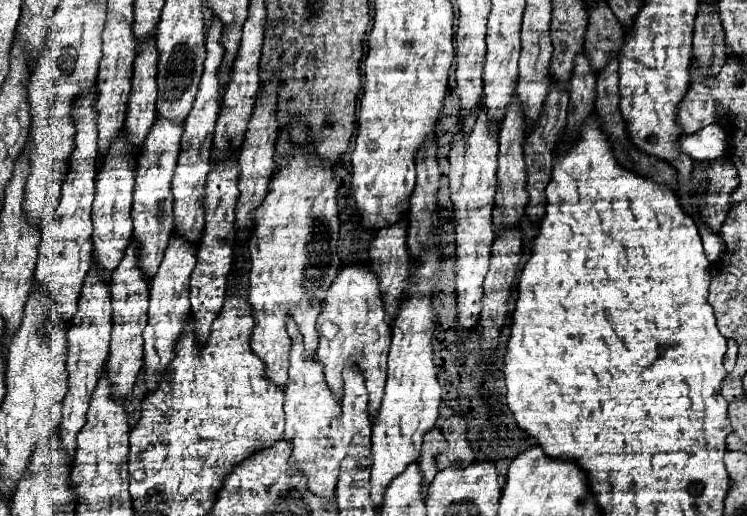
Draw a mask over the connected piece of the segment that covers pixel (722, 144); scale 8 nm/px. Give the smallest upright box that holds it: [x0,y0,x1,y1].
[678,123,726,161]

